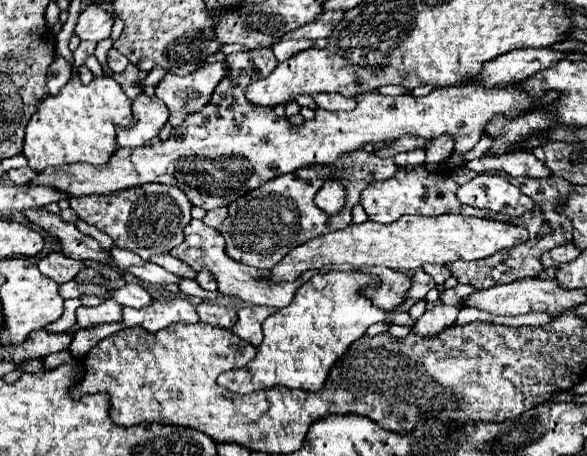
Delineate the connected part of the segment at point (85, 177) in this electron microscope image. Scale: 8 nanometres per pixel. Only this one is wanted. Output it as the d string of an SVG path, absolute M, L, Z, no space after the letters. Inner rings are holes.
M272 49L231 53L225 57L225 63L227 77L223 77L223 81L219 81L215 87L211 101L199 113L185 117L183 125L173 129L167 141L135 149L117 149L103 165L71 163L45 169L37 173L29 185L51 185L69 197L81 197L91 193L113 193L145 183L167 183L183 189L195 207L209 211L215 207L227 207L247 191L257 189L261 183L275 179L281 173L291 173L315 163L331 165L341 157L363 149L367 143L389 143L403 135L433 139L449 133L455 139L456 150L451 154L446 169L460 168L465 153L475 147L479 137L485 133L485 123L493 115L499 113L513 119L537 105L535 99L513 85L485 89L471 83L435 89L425 97L391 97L373 89L353 97L357 101L353 111L335 111L333 115L331 111L315 109L313 119L303 121L297 127L289 127L291 124L287 117L277 117L275 109L251 105L245 97L245 87L251 81L267 77L277 66L278 61Z

